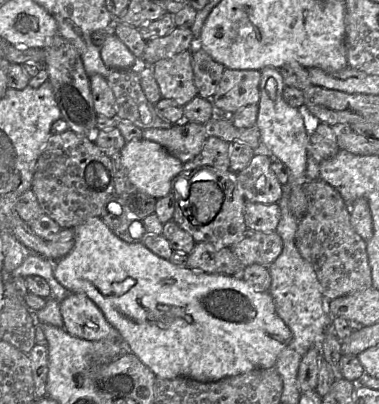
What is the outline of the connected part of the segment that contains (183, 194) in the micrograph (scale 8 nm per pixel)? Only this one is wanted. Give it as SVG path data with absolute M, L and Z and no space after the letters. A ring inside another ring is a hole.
M202 166L197 167L191 171L182 171L182 177L177 177L175 183L172 182L172 193L175 198L175 211L173 215L173 221L176 222L184 231L189 233L194 241L197 242L206 242L206 243L212 243L217 245L223 245L226 247L230 247L234 245L235 243L239 242L246 230L248 229L245 224L244 219L244 205L246 202L246 199L244 198L244 195L242 193L242 189L239 186L238 180L237 180L237 173L234 173L231 170L222 171L218 168L212 167L212 166ZM201 170L209 170L211 172L215 173L215 177L217 178L216 181L213 180L203 180L203 181L211 181L214 182L219 189L223 192L223 203L222 207L219 211L219 213L216 215L216 217L208 224L200 224L196 218L192 215L192 209L191 209L191 203L189 201L189 194L190 194L190 186L197 182L194 180L194 177L189 177L187 175L199 172Z

